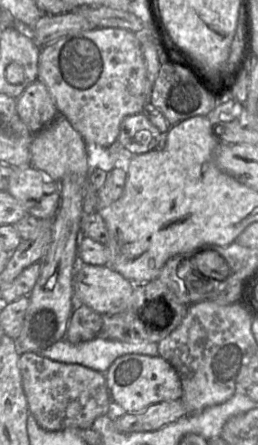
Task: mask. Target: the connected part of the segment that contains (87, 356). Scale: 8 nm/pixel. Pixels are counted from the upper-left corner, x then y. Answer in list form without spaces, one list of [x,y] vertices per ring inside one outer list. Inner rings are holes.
[[[103,337],[71,343],[65,338],[40,351],[39,355],[65,364],[78,364],[105,374],[111,364],[126,354],[158,356],[157,343],[112,341]]]

